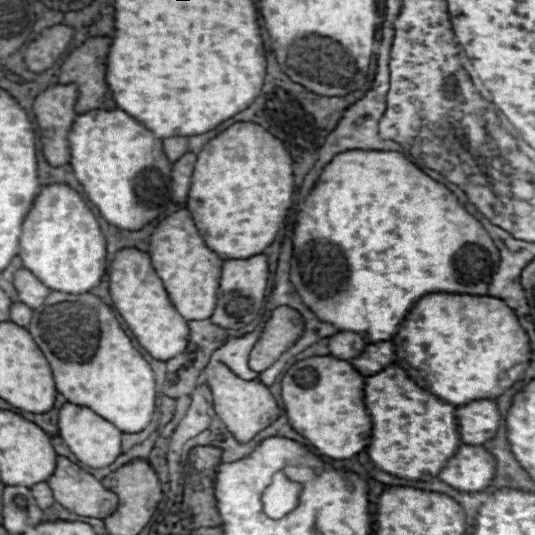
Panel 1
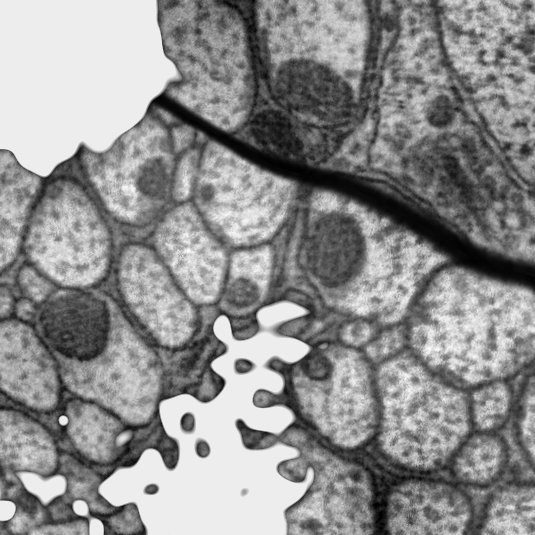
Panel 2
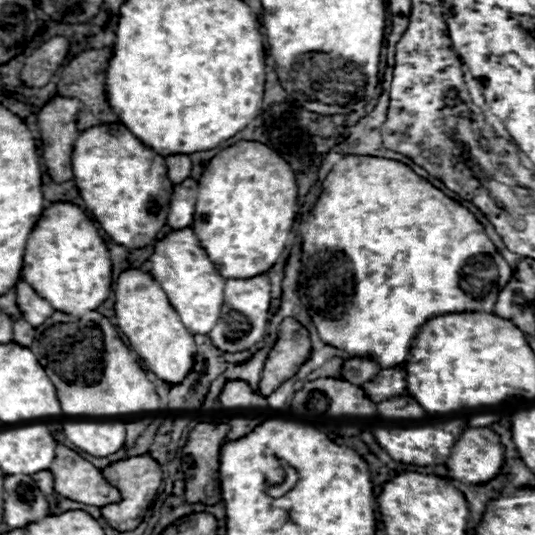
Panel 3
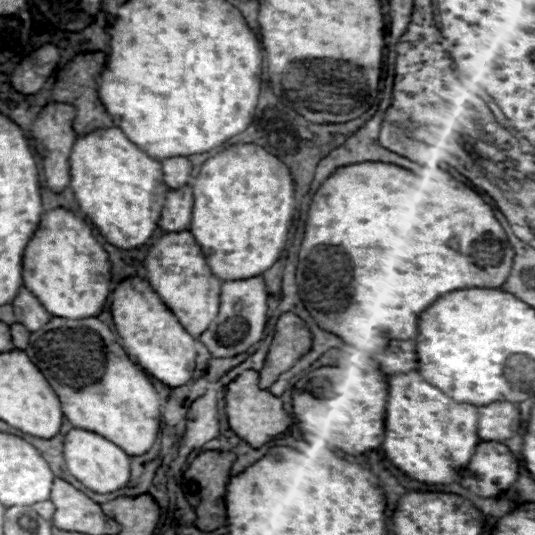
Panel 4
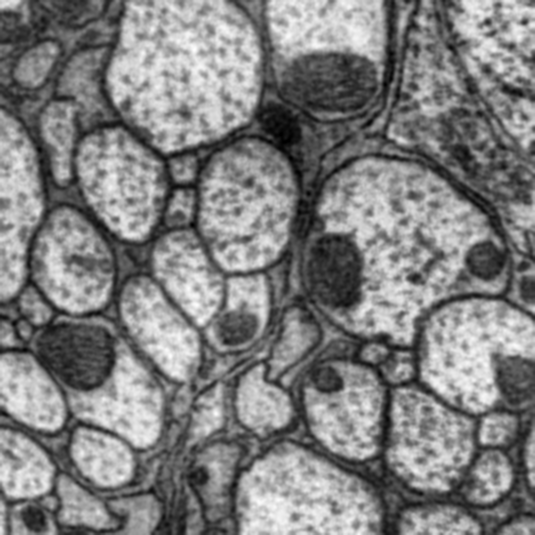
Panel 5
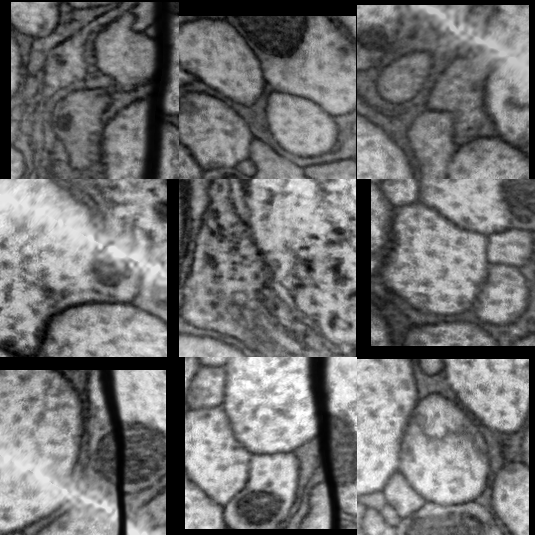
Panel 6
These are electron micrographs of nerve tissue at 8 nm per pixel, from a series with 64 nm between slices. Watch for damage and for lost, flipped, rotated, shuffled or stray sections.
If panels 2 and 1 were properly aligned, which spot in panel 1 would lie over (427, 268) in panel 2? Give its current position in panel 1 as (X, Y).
(416, 295)

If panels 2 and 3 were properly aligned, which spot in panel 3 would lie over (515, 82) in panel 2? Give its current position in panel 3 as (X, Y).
(523, 71)

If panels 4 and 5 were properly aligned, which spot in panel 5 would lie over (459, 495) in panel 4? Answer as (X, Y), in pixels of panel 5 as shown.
(455, 503)

